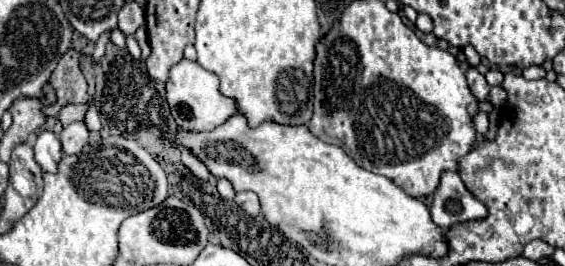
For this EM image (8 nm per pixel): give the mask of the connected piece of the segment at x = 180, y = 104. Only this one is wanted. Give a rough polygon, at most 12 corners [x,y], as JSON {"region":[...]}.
{"region":[[195,61],[171,69],[167,101],[183,131],[213,131],[239,111]]}

